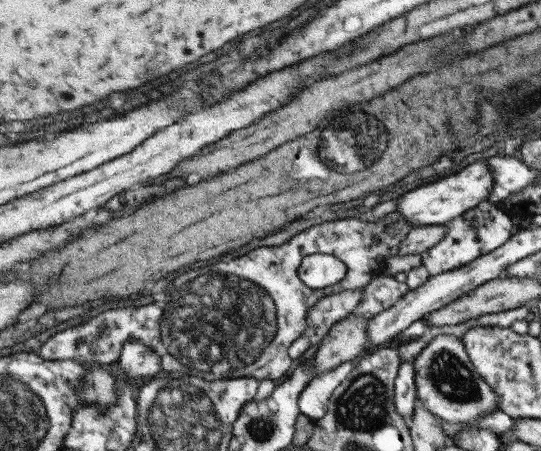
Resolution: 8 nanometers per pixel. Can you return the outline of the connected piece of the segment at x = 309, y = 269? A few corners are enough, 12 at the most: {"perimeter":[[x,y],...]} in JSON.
{"perimeter":[[327,254],[301,259],[298,279],[308,289],[332,286],[338,263]]}

